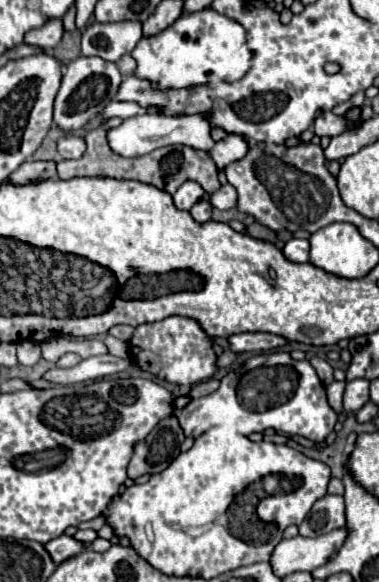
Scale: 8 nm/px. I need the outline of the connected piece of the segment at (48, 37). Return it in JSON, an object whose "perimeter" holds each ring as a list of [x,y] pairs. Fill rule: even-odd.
{"perimeter":[[[53,19],[53,21],[47,21],[41,29],[31,29],[27,35],[25,35],[25,43],[31,43],[31,45],[37,45],[37,47],[43,47],[43,49],[53,49],[61,37],[63,37],[63,21],[61,19]]]}

